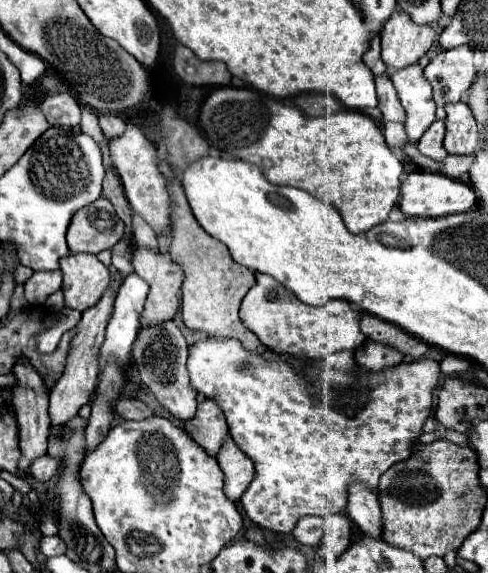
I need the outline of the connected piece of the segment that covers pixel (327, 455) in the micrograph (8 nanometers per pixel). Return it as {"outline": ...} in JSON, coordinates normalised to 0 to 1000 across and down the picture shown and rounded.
{"outline":[[[422,588],[402,595],[398,602],[389,602],[385,613],[385,647],[389,647],[389,668],[393,679],[414,689],[418,696],[434,696],[447,703],[447,710],[455,714],[455,721],[463,724],[467,745],[471,745],[471,759],[484,770],[484,777],[516,801],[520,818],[525,818],[525,832],[512,843],[512,850],[504,853],[504,860],[496,864],[492,878],[504,892],[504,899],[529,913],[533,920],[545,920],[553,927],[566,930],[598,930],[607,909],[623,899],[652,899],[652,902],[668,902],[676,895],[705,895],[709,892],[709,878],[713,878],[713,850],[717,843],[746,843],[758,857],[770,860],[775,853],[775,839],[779,829],[799,818],[807,808],[816,805],[832,805],[844,787],[857,780],[857,763],[865,759],[865,742],[877,731],[877,724],[885,721],[885,689],[889,689],[889,675],[898,672],[902,661],[902,640],[893,630],[885,627],[857,627],[844,634],[820,634],[807,640],[787,640],[779,647],[701,647],[701,644],[680,644],[680,640],[656,640],[656,637],[598,637],[582,620],[582,616],[566,616],[570,627],[545,627],[537,616],[529,613],[508,613],[492,602],[492,595],[484,592],[451,592],[451,588]]]}

